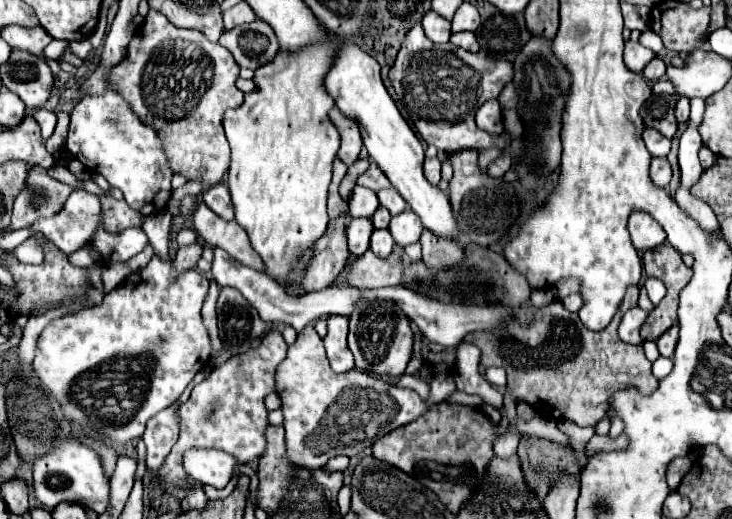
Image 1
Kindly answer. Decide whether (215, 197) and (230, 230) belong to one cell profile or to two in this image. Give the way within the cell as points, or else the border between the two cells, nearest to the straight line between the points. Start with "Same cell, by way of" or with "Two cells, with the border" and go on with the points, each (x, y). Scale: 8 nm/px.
Two cells, with the border (201, 198), (203, 203), (217, 213), (219, 217), (227, 221), (234, 220)

